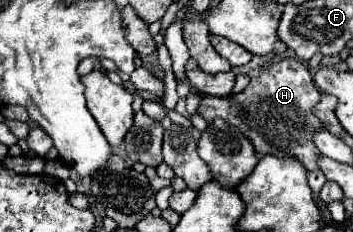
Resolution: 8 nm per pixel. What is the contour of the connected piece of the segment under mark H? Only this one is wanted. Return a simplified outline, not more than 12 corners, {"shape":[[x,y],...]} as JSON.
{"shape":[[282,59],[198,113],[250,137],[258,155],[318,169],[320,91]]}

